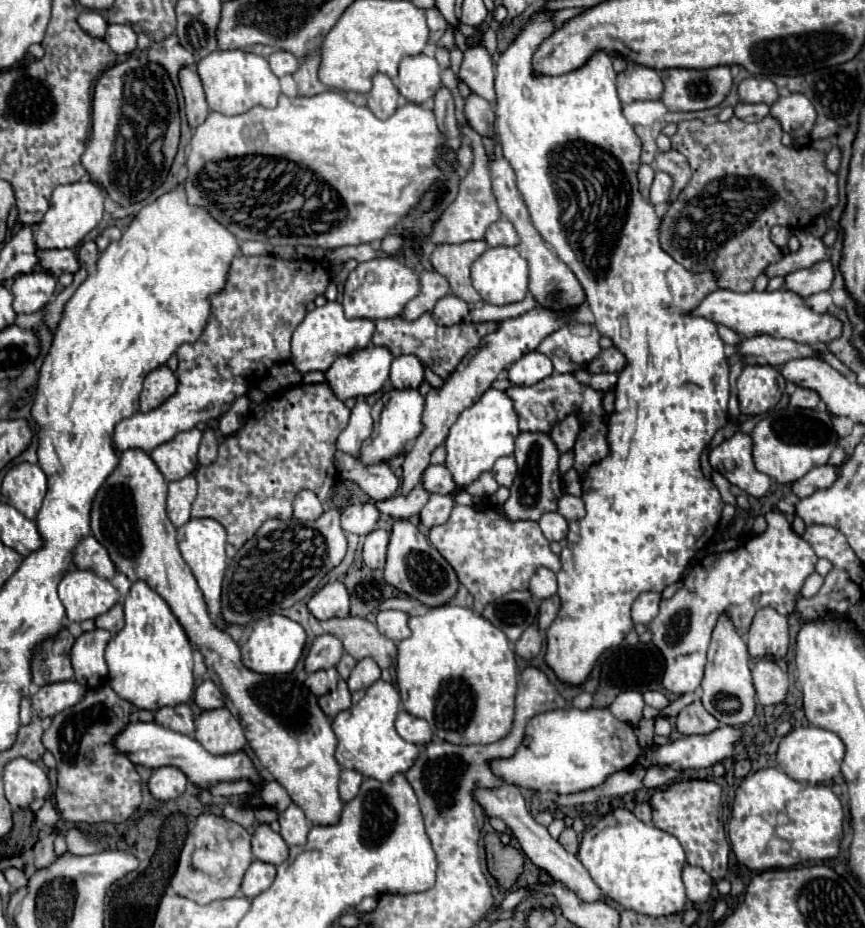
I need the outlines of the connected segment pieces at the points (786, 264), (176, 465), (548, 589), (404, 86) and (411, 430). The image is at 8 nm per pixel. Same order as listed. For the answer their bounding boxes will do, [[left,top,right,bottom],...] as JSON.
[[766,229,828,277],[150,429,202,481],[530,567,558,599],[394,55,440,103],[356,389,424,465]]

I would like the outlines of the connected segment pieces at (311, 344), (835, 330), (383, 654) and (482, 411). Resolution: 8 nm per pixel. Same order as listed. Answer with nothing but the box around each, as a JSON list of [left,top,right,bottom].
[[292,301,374,375],[694,289,842,345],[322,617,396,669],[446,389,520,485]]

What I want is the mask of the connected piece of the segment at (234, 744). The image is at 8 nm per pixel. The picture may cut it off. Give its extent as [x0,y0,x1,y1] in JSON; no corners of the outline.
[194,707,246,755]

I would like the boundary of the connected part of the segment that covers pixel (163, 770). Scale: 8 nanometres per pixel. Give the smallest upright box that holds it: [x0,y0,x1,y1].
[148,767,188,801]

